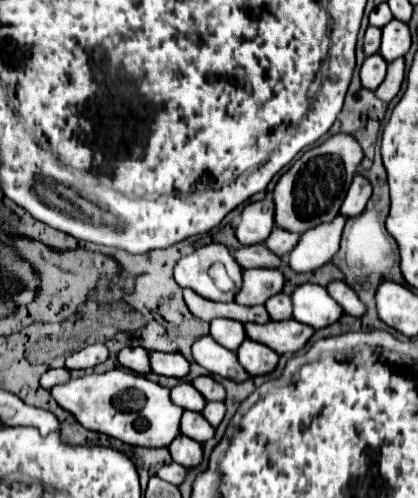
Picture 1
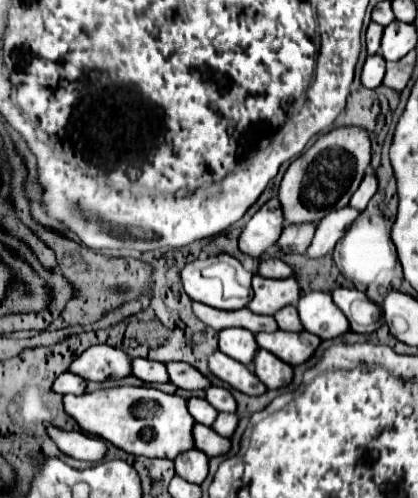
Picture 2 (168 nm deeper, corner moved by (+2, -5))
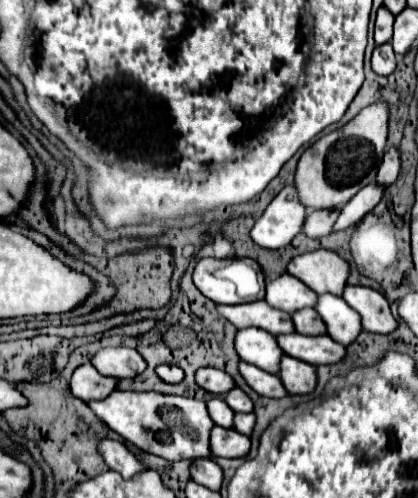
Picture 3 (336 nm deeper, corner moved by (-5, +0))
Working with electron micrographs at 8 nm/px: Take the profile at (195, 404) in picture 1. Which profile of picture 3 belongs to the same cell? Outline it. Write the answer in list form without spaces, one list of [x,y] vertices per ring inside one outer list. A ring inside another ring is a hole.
[[[214,396],[212,400],[208,400],[208,402],[206,402],[206,406],[208,406],[208,414],[210,414],[210,418],[212,418],[218,426],[232,428],[234,412],[228,408],[228,404],[226,404],[220,396]]]

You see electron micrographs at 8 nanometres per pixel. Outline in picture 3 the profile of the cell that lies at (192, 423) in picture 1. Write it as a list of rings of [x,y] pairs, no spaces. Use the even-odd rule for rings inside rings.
[[[214,426],[210,432],[210,450],[214,456],[240,458],[240,456],[248,454],[250,438],[232,430],[232,428]]]

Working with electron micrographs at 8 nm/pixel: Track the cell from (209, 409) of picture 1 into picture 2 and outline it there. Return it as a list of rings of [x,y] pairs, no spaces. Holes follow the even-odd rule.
[[[219,413],[217,421],[213,423],[213,429],[223,437],[231,437],[235,433],[235,429],[237,429],[237,421],[239,419],[233,413]]]

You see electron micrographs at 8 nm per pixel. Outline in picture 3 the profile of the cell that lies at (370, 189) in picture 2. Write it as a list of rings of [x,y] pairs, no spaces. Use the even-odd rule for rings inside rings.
[[[390,148],[390,152],[384,156],[380,168],[378,168],[378,176],[376,176],[376,184],[380,188],[390,186],[400,170],[400,152],[396,148]]]

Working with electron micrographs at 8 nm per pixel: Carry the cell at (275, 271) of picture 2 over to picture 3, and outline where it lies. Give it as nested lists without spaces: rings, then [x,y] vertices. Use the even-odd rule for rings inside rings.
[[[316,250],[302,256],[292,258],[286,264],[286,272],[296,276],[298,280],[304,280],[316,294],[336,294],[340,296],[350,266],[346,260],[336,256],[328,250]]]

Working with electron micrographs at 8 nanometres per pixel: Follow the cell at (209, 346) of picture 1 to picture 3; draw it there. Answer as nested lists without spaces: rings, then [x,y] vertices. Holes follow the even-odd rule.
[[[244,360],[238,362],[238,370],[240,370],[242,378],[248,382],[248,386],[250,386],[254,392],[258,392],[260,396],[280,398],[280,396],[286,396],[286,394],[288,394],[276,374],[262,372],[260,368],[256,368],[256,366],[252,366],[252,364],[246,364]]]

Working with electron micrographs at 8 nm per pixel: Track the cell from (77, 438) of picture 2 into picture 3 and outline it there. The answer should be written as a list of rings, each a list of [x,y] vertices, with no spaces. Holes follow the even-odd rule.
[[[104,438],[104,440],[98,440],[98,452],[100,456],[104,458],[104,462],[108,464],[110,470],[116,470],[120,472],[124,478],[132,478],[136,472],[144,472],[146,466],[142,466],[132,452],[128,452],[128,448],[118,442],[118,440],[110,440],[110,438]]]

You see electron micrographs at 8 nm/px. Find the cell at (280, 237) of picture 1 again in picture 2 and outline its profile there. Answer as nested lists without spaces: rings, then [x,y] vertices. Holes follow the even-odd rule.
[[[285,225],[277,245],[285,253],[305,253],[313,241],[315,229],[317,225]]]

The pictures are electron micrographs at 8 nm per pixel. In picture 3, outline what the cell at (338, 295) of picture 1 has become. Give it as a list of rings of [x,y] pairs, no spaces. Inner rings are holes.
[[[348,284],[344,288],[342,298],[350,308],[354,308],[362,316],[362,328],[366,332],[390,334],[398,326],[396,318],[390,312],[388,300],[378,290]]]

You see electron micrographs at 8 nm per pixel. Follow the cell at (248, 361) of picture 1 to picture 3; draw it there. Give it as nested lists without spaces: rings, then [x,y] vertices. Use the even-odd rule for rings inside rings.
[[[282,356],[278,378],[290,394],[310,394],[316,386],[316,368],[292,356]]]

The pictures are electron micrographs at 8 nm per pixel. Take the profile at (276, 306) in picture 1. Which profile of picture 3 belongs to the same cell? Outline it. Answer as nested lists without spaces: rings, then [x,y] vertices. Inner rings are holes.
[[[302,308],[298,312],[292,314],[292,320],[294,320],[294,326],[296,326],[296,332],[300,334],[326,334],[326,328],[324,328],[324,322],[320,320],[318,312],[314,308]]]

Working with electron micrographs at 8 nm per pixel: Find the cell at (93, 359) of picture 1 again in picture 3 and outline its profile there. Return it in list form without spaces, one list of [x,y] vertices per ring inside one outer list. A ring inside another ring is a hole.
[[[126,346],[100,348],[92,356],[90,364],[102,376],[112,376],[112,378],[134,378],[146,368],[144,358],[134,348],[126,348]]]

